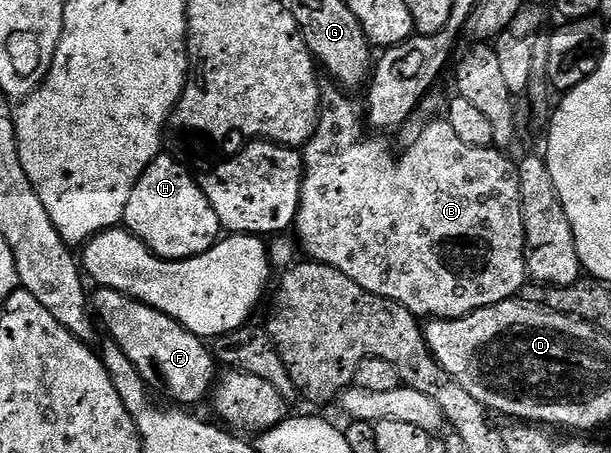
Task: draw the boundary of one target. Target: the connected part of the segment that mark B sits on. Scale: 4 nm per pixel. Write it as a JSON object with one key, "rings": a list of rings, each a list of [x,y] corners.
{"rings":[[[336,86],[331,87],[323,89],[320,120],[316,123],[314,134],[302,148],[304,181],[294,225],[299,247],[303,251],[305,248],[312,255],[309,257],[313,261],[329,264],[342,270],[342,274],[346,274],[346,278],[358,282],[358,286],[362,286],[362,290],[375,296],[381,296],[384,300],[398,302],[402,306],[406,306],[406,310],[410,310],[418,318],[457,320],[474,310],[482,310],[486,306],[494,306],[503,300],[519,297],[520,289],[524,287],[529,275],[524,261],[524,207],[520,201],[520,170],[517,161],[515,159],[512,161],[508,157],[507,151],[495,146],[490,148],[466,146],[466,142],[462,142],[462,138],[458,138],[458,134],[454,134],[454,130],[446,118],[429,119],[421,127],[418,138],[407,145],[408,153],[396,160],[391,146],[384,141],[387,139],[383,135],[367,136],[364,133],[366,112],[361,101],[359,104],[358,101],[348,97],[351,95],[347,91]]]}

